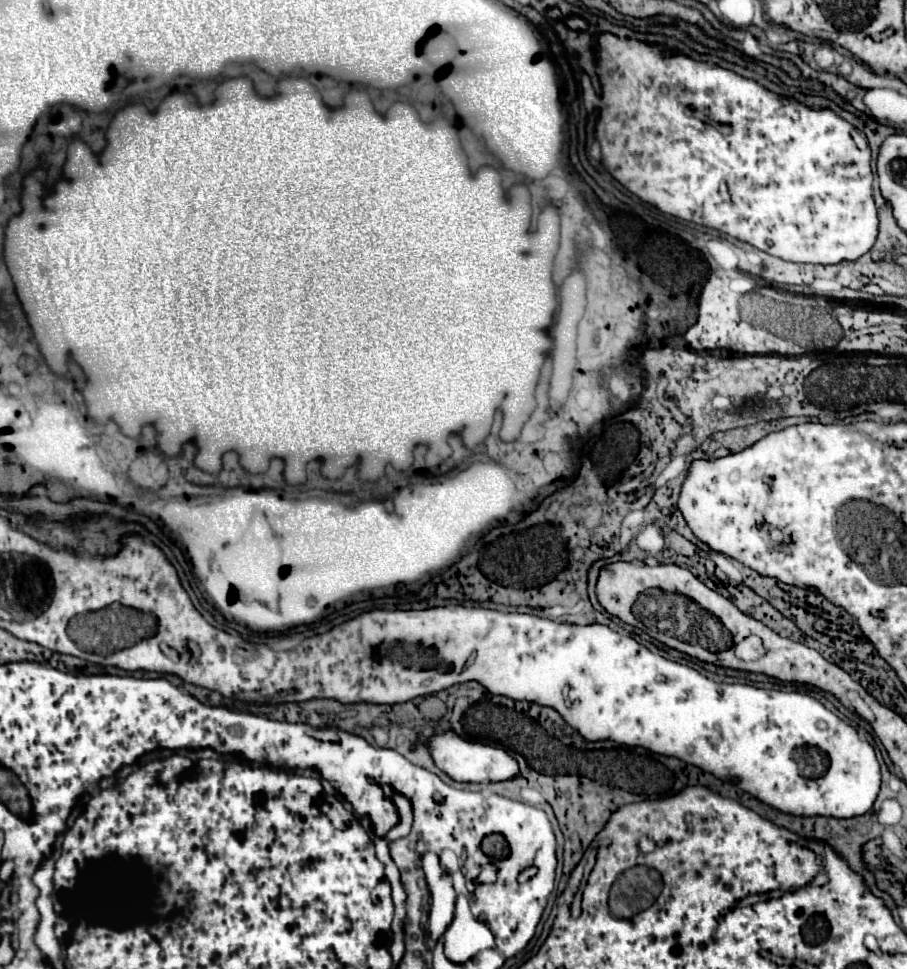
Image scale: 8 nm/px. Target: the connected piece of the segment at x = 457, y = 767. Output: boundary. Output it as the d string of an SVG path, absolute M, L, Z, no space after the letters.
M452 732L444 736L430 738L430 750L436 766L444 770L450 778L458 782L484 782L484 780L510 780L514 774L518 774L516 760L498 746L488 746L480 742L468 742L460 736L452 736Z

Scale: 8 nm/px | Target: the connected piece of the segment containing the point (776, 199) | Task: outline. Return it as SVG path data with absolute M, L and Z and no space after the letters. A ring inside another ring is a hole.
M602 32L598 38L598 76L602 82L602 106L600 106L600 120L596 126L596 138L602 146L602 164L606 170L632 194L642 198L644 202L656 206L658 210L678 216L688 222L696 222L702 226L716 228L732 238L738 238L742 242L748 242L772 256L778 256L788 262L810 262L810 264L838 264L842 260L858 260L862 254L866 254L878 236L878 216L876 216L876 204L872 198L872 166L870 166L870 148L860 150L858 144L852 138L852 124L836 116L832 110L810 110L806 106L792 106L790 102L782 102L768 90L764 90L754 80L742 78L730 70L724 70L720 66L708 66L704 62L694 62L692 58L670 52L668 48L648 46L638 40L628 40L620 36L612 36L608 32ZM686 110L696 110L706 116L708 122L702 122L700 118L688 116ZM710 122L730 126L732 132L724 134ZM720 180L726 180L730 200L724 202L720 196Z

